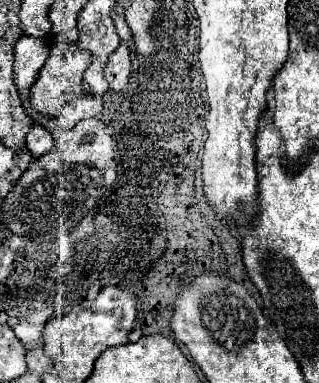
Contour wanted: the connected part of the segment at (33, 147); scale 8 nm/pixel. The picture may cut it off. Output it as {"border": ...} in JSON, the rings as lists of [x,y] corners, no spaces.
{"border":[[[34,126],[26,136],[26,148],[32,154],[32,158],[40,158],[54,146],[54,136],[44,126]]]}

